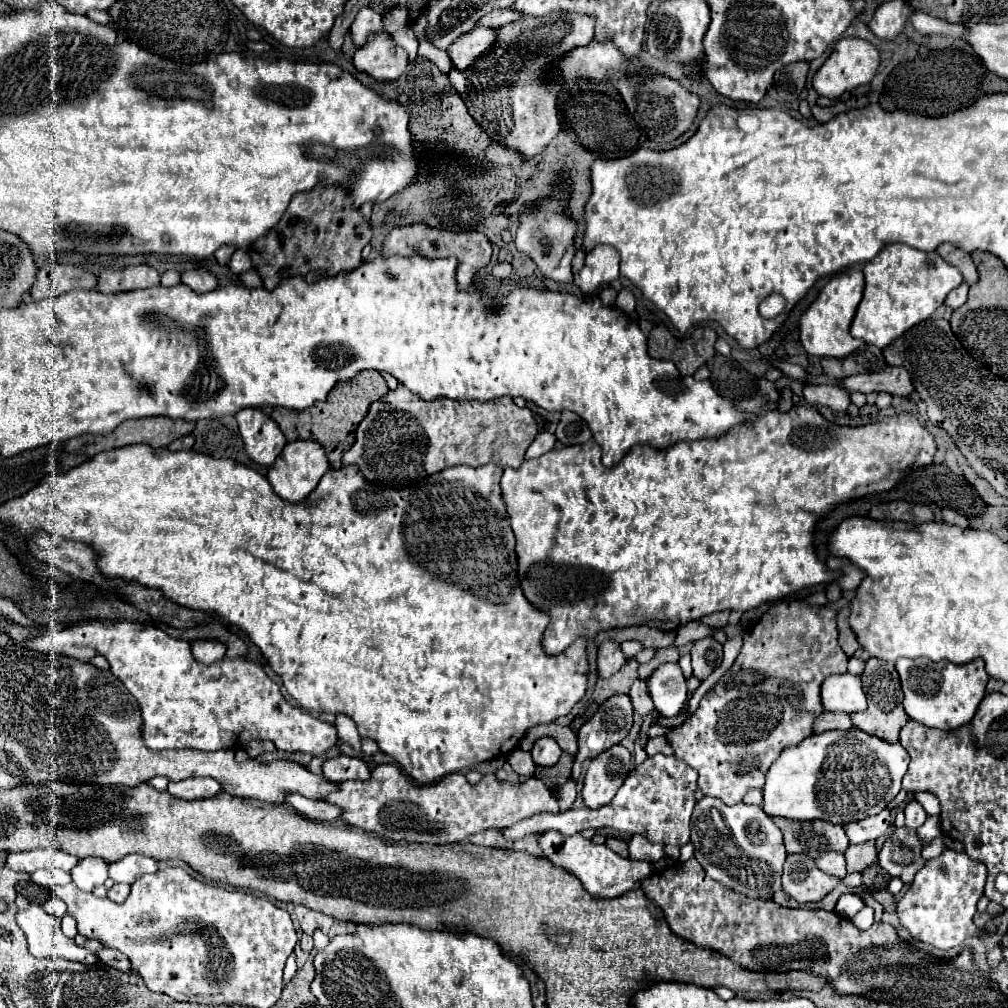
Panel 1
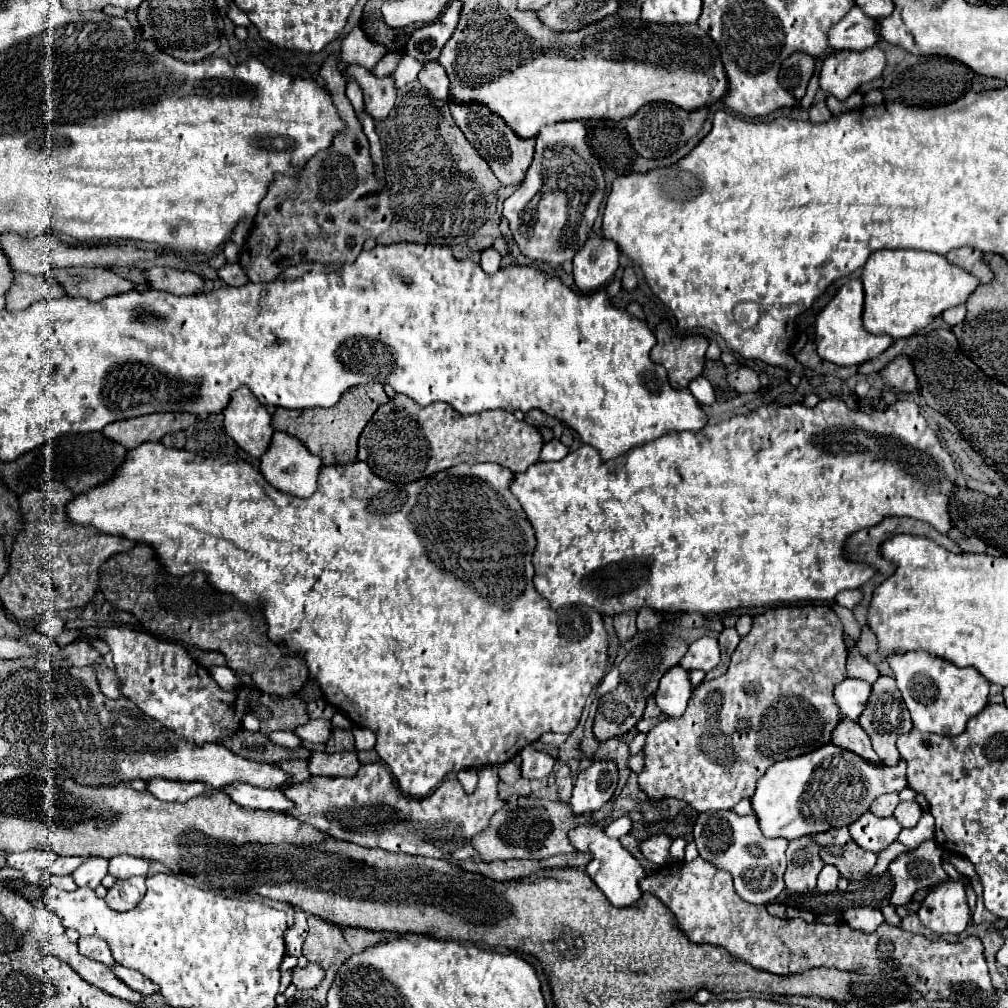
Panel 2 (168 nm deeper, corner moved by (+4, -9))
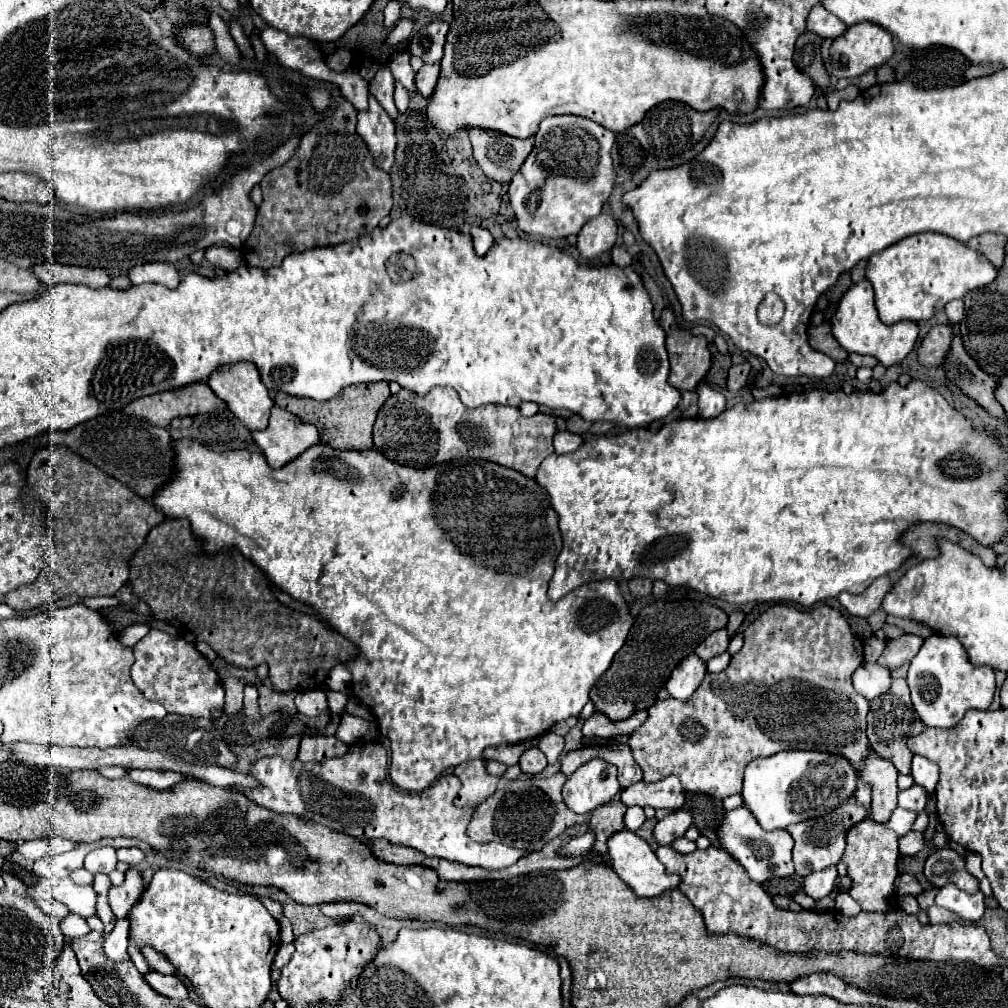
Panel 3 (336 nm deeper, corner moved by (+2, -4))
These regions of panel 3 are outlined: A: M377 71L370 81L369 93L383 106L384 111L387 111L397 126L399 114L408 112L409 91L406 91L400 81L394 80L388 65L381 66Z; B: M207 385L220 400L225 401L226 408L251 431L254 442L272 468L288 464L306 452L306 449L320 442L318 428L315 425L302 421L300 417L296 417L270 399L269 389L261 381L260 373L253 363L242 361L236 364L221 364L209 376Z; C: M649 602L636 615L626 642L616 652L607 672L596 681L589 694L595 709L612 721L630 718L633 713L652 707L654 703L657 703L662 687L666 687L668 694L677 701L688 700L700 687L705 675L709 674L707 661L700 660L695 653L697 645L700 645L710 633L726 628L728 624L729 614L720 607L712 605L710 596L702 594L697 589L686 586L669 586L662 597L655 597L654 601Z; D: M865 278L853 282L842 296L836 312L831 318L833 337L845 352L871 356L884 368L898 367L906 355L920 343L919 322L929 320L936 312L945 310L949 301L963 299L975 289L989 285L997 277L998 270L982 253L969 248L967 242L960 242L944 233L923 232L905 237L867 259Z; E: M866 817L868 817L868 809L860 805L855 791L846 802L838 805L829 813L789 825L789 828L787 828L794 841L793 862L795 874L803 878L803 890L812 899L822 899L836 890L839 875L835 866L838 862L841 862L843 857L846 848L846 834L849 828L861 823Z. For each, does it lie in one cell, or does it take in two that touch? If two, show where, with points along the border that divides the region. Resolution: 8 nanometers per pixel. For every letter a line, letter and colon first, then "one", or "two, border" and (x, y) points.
A: two, border (394, 80), (393, 103), (399, 113)
B: two, border (274, 403), (271, 406), (267, 425), (261, 429), (251, 431)
C: two, border (694, 653), (688, 654), (671, 671), (664, 684), (665, 686)
D: two, border (865, 277), (873, 286), (875, 308), (884, 322), (892, 323), (904, 319), (918, 322)
E: two, border (834, 866), (832, 864), (826, 868), (809, 872), (803, 878)

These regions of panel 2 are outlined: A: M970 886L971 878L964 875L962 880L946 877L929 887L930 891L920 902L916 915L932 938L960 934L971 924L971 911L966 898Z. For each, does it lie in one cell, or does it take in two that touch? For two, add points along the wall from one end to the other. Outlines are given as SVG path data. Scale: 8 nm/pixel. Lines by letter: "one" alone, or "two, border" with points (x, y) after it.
A: one

